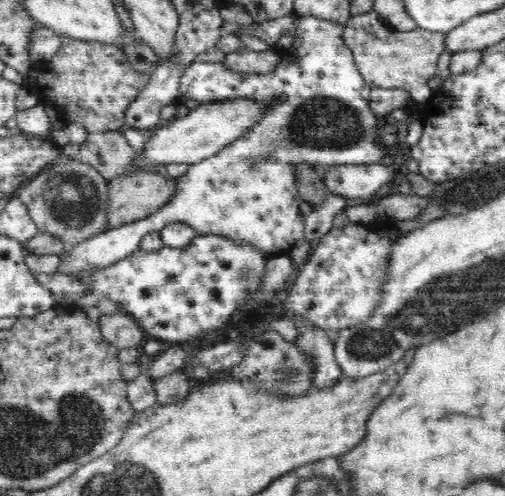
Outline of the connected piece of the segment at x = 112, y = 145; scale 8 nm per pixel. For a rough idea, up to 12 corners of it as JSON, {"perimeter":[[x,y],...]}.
{"perimeter":[[122,132],[88,134],[78,159],[109,182],[135,149]]}

